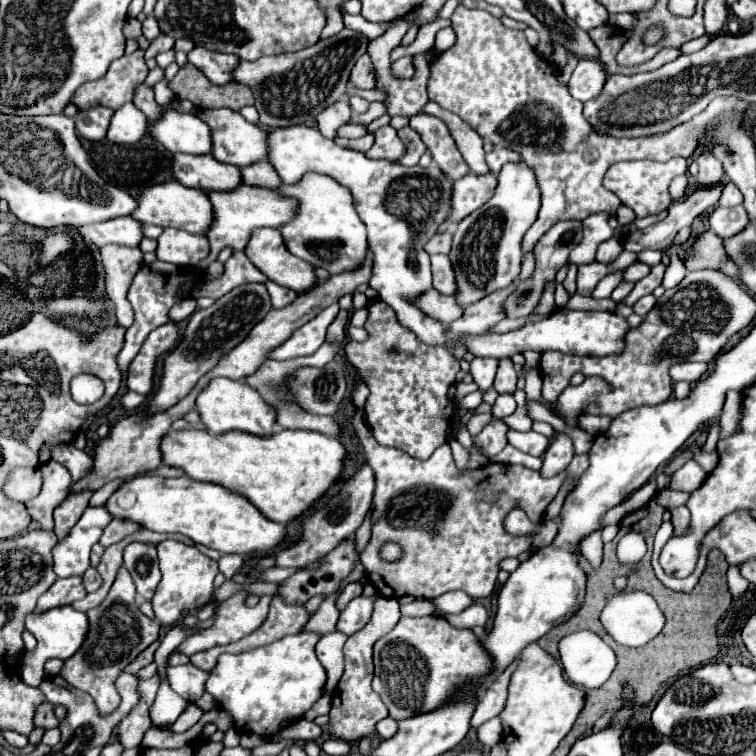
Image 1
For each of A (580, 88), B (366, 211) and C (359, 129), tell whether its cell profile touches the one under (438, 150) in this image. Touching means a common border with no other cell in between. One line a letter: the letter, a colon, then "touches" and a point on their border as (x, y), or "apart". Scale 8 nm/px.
A: apart
B: touches (441, 171)
C: apart

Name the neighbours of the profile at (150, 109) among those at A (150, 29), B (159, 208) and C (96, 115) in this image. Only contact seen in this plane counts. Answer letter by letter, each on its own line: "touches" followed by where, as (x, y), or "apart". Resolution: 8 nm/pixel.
A: apart
B: apart
C: apart

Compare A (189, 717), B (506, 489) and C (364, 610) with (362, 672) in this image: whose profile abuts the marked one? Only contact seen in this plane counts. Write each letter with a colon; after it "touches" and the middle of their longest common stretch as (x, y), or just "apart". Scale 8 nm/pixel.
A: apart
B: touches (386, 596)
C: touches (367, 622)

